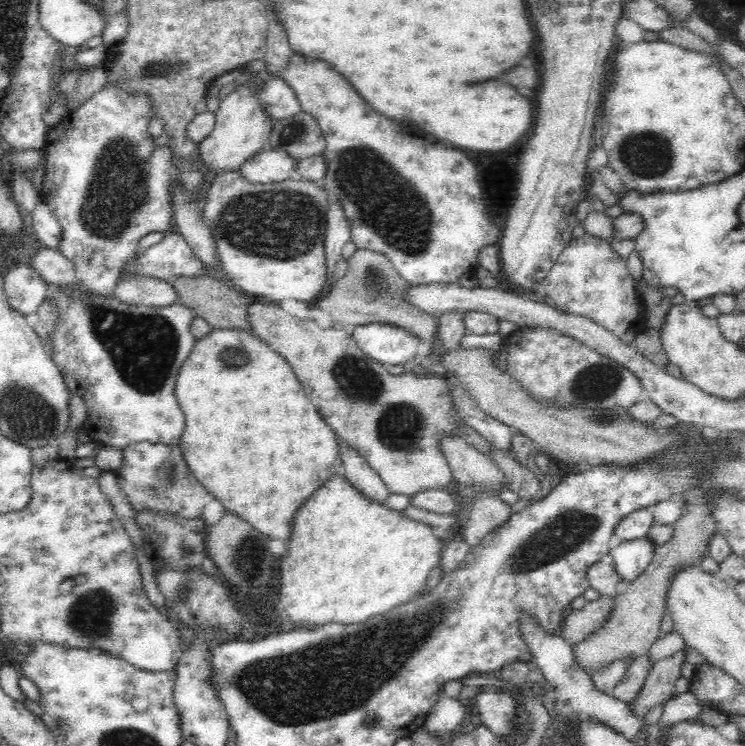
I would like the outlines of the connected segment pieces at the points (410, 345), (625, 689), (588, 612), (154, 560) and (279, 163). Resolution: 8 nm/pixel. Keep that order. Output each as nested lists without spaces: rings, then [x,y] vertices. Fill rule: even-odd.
[[[361,324],[353,329],[353,340],[372,360],[387,367],[404,365],[417,354],[418,339],[393,324]]]
[[[648,651],[634,658],[626,670],[625,678],[615,687],[614,697],[627,703],[636,702],[636,698],[641,696],[642,690],[645,688],[652,666],[654,666],[654,662]]]
[[[602,596],[596,601],[588,601],[582,611],[572,611],[568,614],[559,634],[574,647],[586,640],[590,634],[608,625],[616,606],[617,602],[612,597]]]
[[[144,507],[136,511],[136,522],[142,534],[138,548],[144,552],[154,571],[170,569],[182,575],[191,571],[203,571],[202,562],[207,557],[207,523],[202,516],[188,518],[170,511]]]
[[[266,147],[250,156],[241,166],[240,171],[248,181],[268,184],[282,182],[295,177],[298,158],[280,148]]]

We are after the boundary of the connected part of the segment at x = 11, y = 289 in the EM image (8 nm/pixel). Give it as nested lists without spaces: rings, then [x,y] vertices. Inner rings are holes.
[[[19,264],[3,273],[3,289],[11,307],[23,315],[36,313],[47,292],[47,282],[28,264]]]

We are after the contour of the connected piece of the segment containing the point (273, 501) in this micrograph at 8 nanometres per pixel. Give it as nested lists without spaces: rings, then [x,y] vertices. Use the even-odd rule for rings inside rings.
[[[213,329],[212,334],[205,338],[198,339],[197,344],[192,348],[190,356],[182,366],[176,386],[176,397],[178,403],[184,411],[186,419],[186,430],[182,434],[182,440],[178,444],[182,449],[182,455],[188,463],[188,468],[192,475],[198,480],[202,480],[202,485],[206,484],[206,489],[215,496],[224,506],[225,510],[239,516],[242,520],[246,520],[250,526],[264,534],[269,540],[276,539],[280,542],[290,542],[294,532],[294,514],[298,508],[318,490],[334,474],[334,472],[344,472],[344,465],[339,453],[339,444],[334,430],[330,428],[330,424],[318,414],[316,406],[308,400],[306,390],[302,388],[302,384],[298,382],[297,376],[292,372],[292,367],[282,360],[277,352],[270,350],[270,347],[255,335],[248,335],[245,330],[238,329]]]

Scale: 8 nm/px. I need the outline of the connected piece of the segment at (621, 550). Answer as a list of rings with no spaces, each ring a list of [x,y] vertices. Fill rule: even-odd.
[[[646,537],[622,541],[618,547],[610,550],[616,564],[615,570],[628,584],[652,563],[656,548],[656,544]]]

